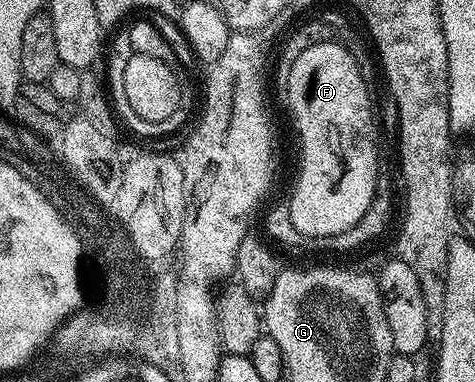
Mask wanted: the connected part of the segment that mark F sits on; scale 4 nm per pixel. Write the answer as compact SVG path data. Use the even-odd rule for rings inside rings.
M310 47L307 55L297 57L289 69L289 79L286 81L285 90L287 90L287 107L290 117L299 118L299 127L301 128L301 154L303 160L299 163L299 180L295 183L295 192L289 197L290 218L298 233L306 235L308 232L330 233L339 231L341 225L350 225L355 223L355 218L363 215L363 206L367 199L371 199L371 144L375 142L374 135L371 134L371 114L367 111L367 95L363 95L363 83L359 83L359 75L355 75L355 63L339 51L339 47Z

